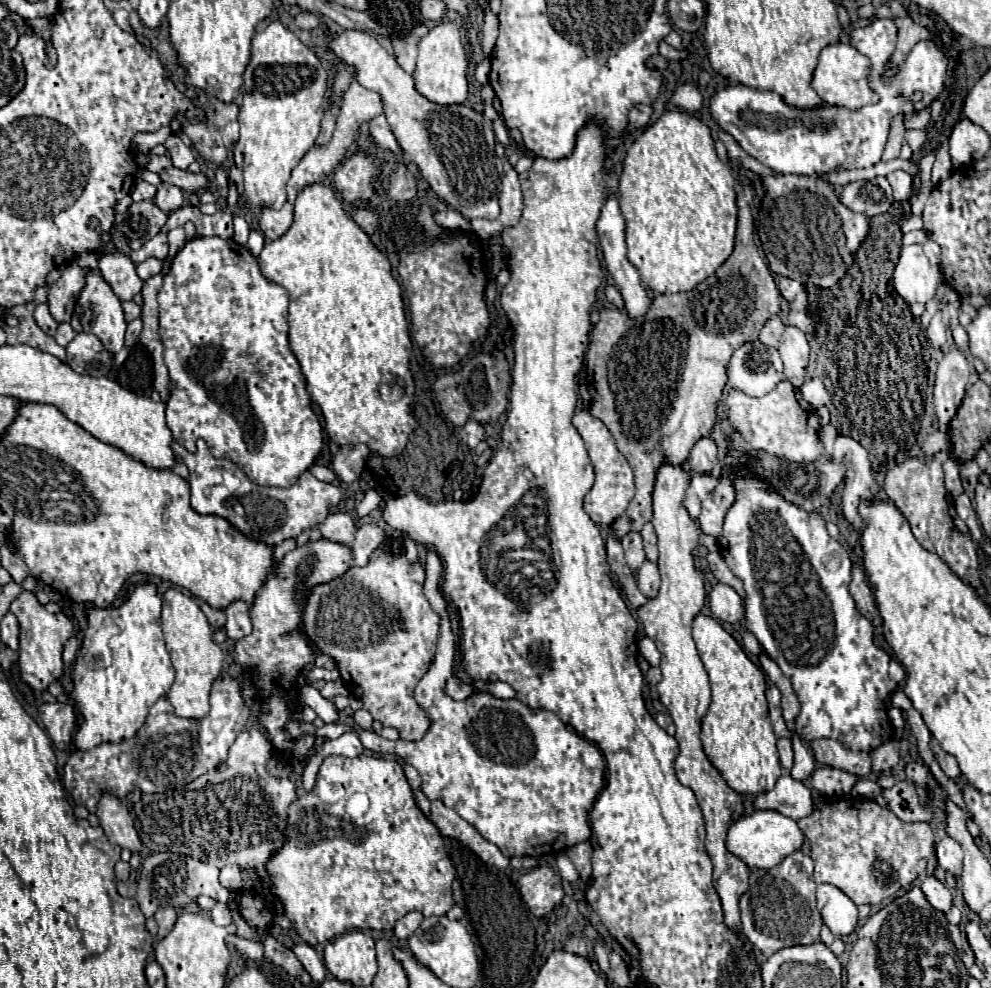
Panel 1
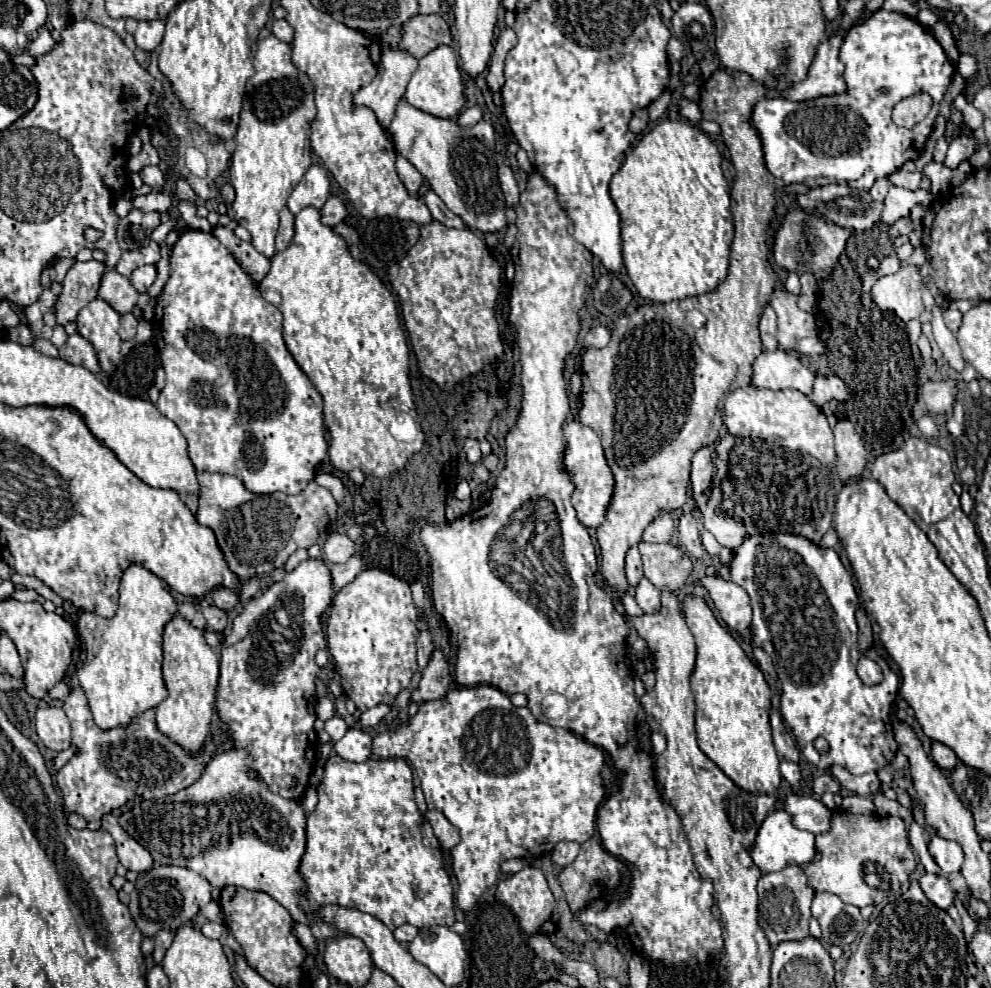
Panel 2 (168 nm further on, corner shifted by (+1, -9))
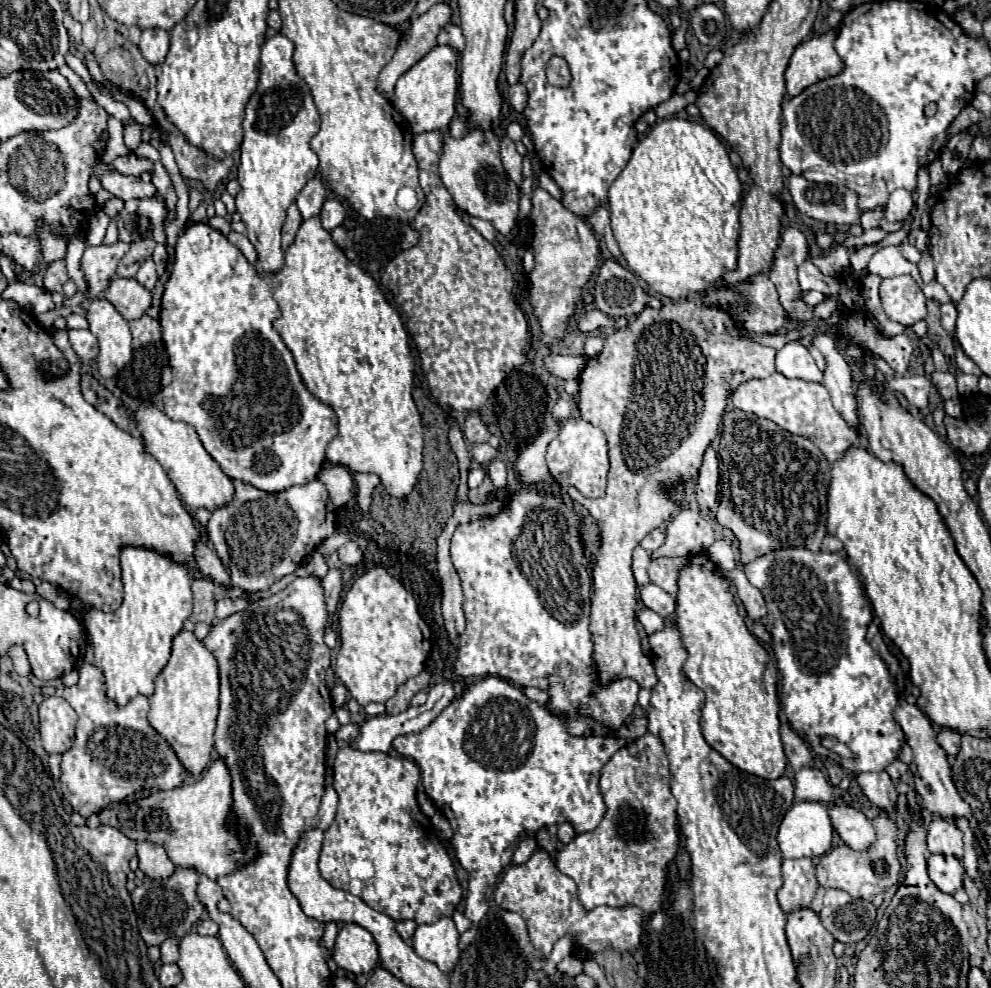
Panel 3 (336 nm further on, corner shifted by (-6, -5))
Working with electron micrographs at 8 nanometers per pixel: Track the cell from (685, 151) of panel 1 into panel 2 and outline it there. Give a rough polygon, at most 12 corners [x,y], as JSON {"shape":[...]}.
{"shape":[[665,120],[609,184],[653,302],[711,292],[733,242],[721,154]]}

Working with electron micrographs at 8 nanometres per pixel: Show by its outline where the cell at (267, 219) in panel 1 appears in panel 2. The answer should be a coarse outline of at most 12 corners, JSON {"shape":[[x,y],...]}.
{"shape":[[287,208],[279,212],[281,224],[275,250],[285,250],[293,240],[295,216]]}

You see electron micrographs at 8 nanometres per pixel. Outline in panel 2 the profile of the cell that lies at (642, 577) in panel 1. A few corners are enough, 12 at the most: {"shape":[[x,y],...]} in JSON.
{"shape":[[643,578],[635,600],[647,614],[659,612],[661,590]]}

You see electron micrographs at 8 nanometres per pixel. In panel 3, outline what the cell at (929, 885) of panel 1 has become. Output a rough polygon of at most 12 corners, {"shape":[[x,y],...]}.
{"shape":[[930,854],[928,874],[942,892],[962,888],[964,866],[956,856]]}

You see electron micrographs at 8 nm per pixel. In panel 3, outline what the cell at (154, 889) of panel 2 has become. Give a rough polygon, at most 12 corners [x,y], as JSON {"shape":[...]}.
{"shape":[[198,872],[144,878],[132,892],[148,946],[180,940],[204,912]]}

